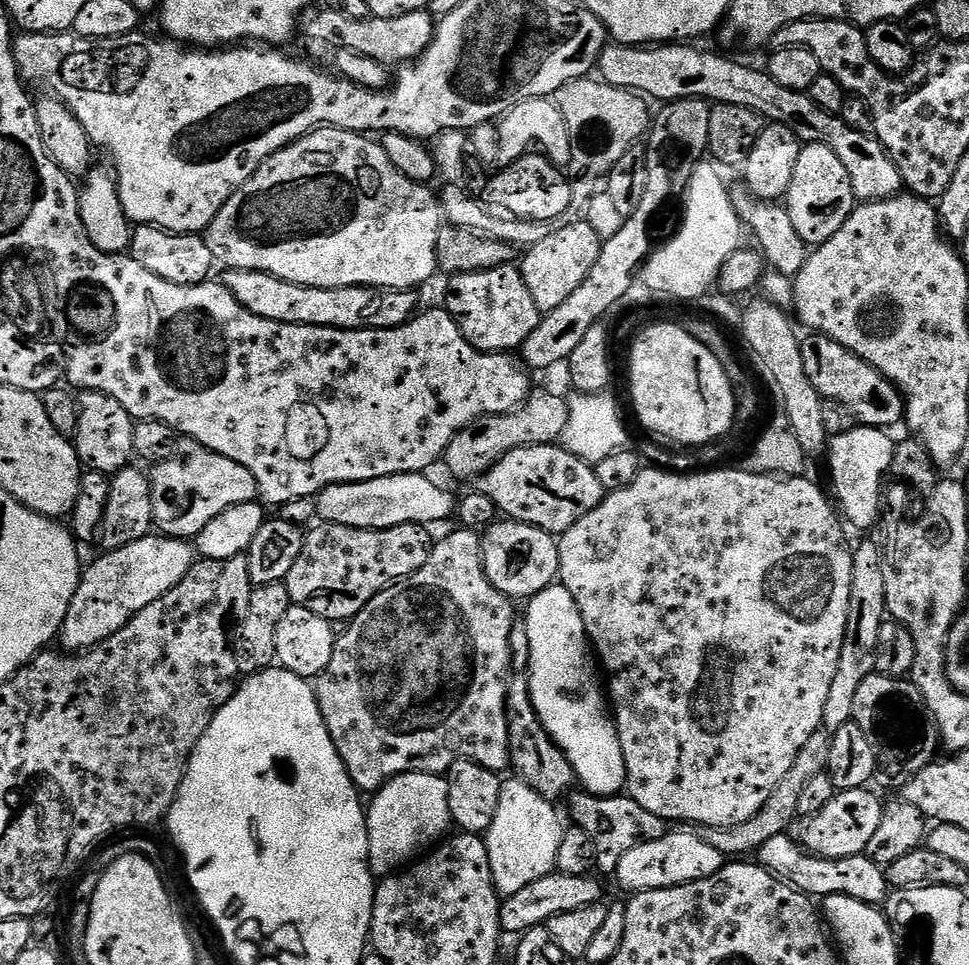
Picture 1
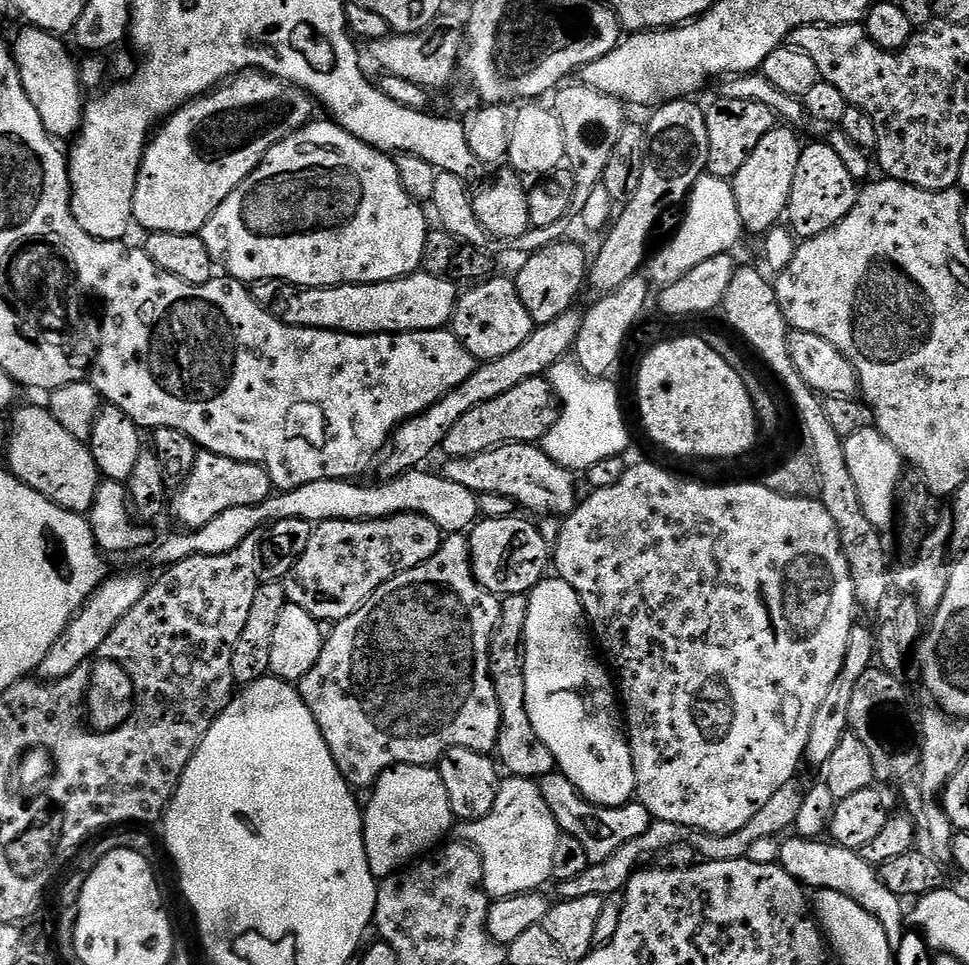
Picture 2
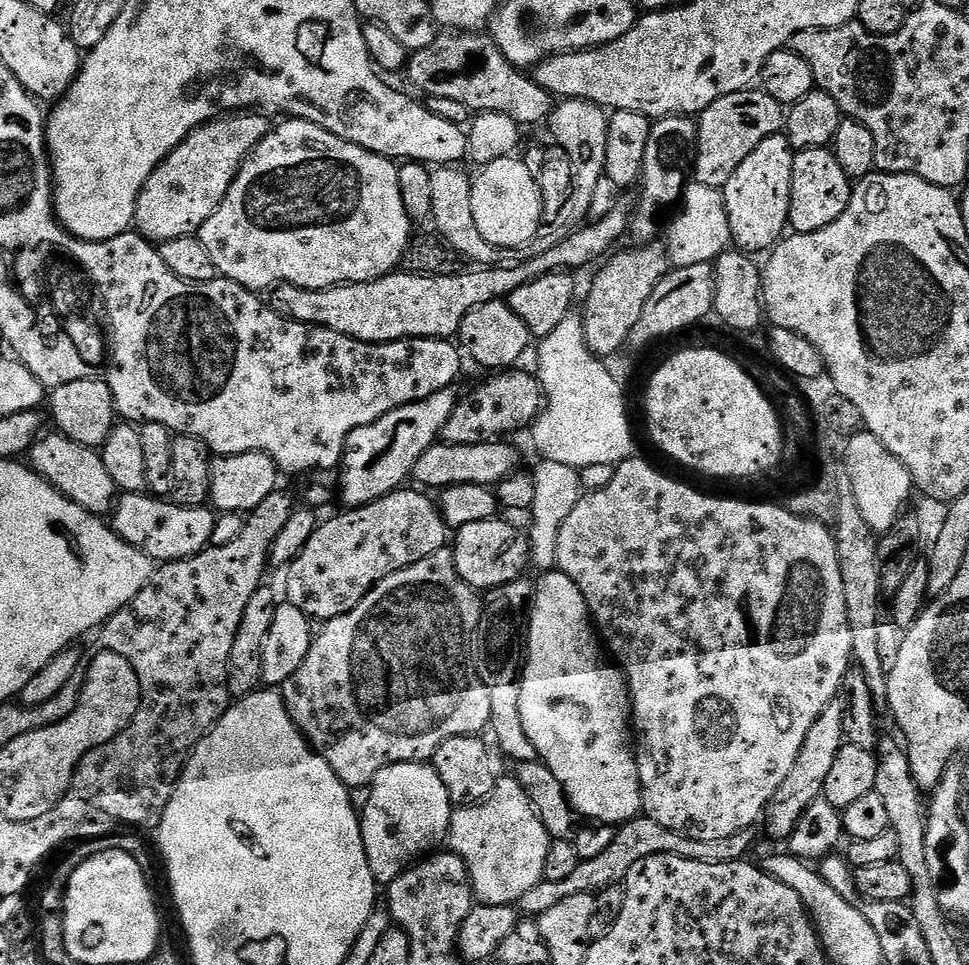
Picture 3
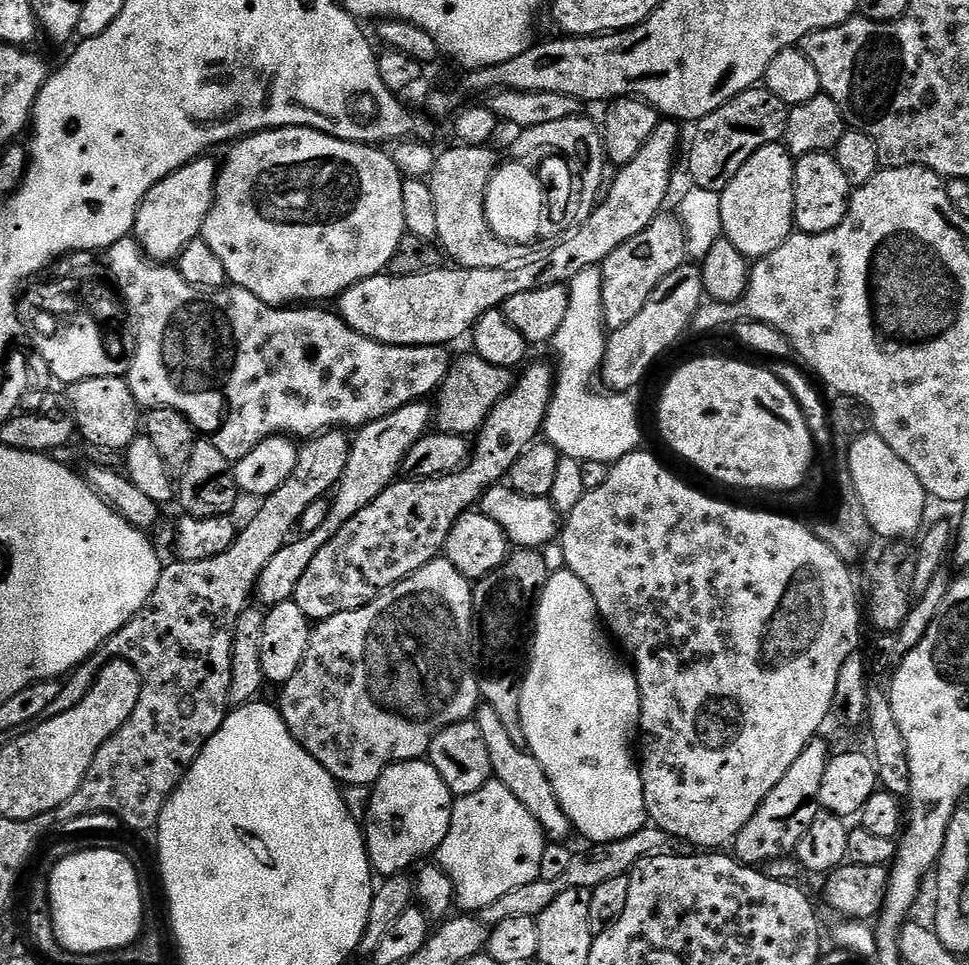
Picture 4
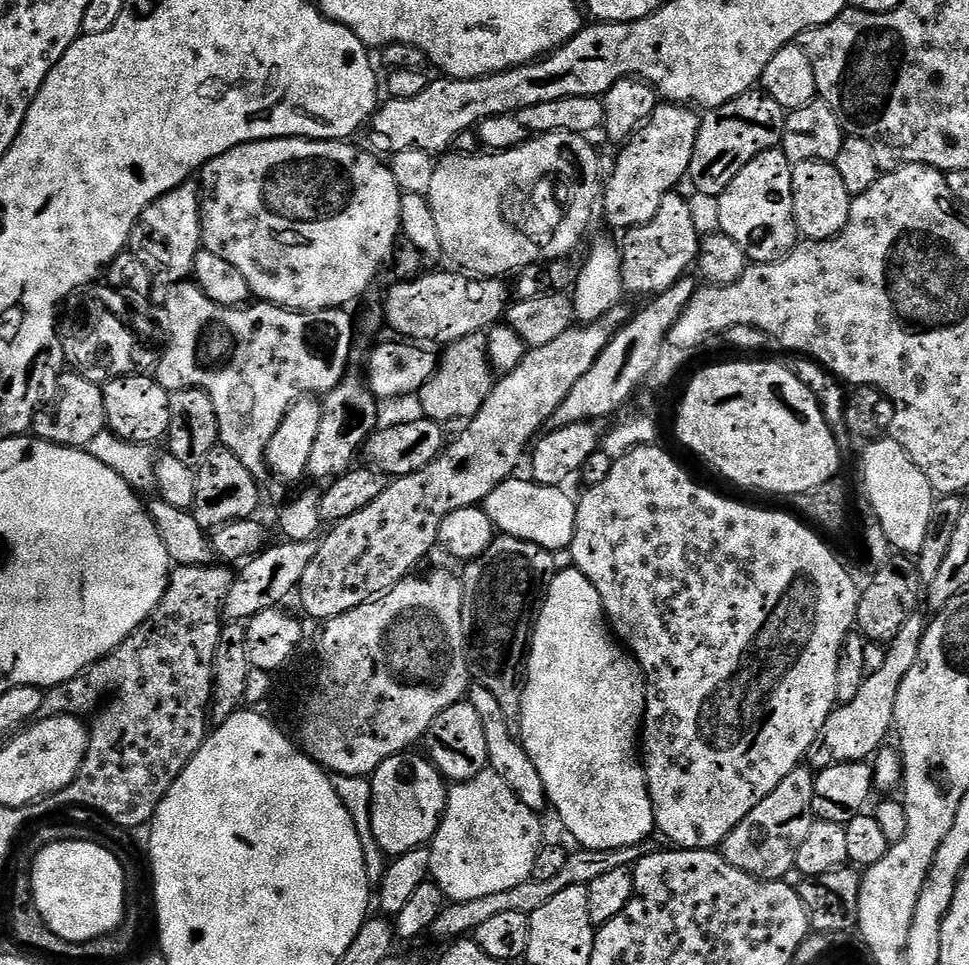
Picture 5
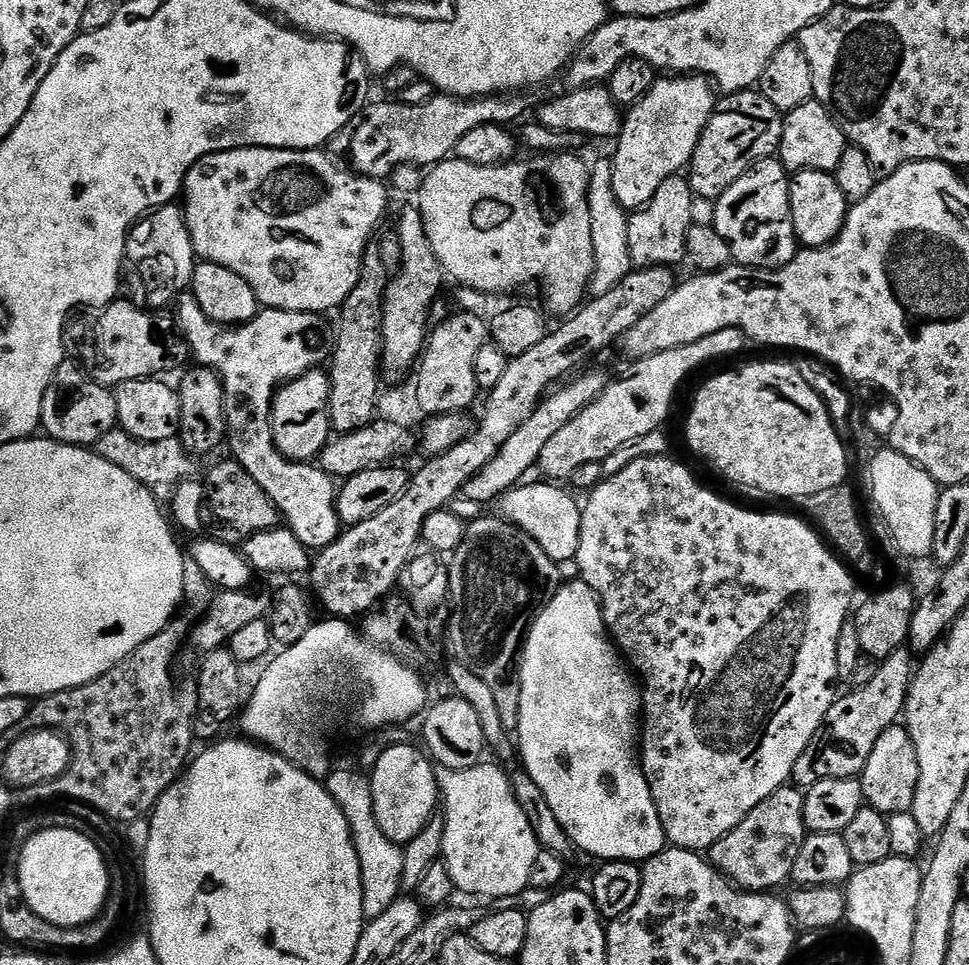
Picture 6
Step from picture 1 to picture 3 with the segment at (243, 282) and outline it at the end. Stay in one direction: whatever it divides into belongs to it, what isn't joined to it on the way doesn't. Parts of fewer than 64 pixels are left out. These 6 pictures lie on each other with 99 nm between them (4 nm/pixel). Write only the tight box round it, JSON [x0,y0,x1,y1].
[270,206,630,344]

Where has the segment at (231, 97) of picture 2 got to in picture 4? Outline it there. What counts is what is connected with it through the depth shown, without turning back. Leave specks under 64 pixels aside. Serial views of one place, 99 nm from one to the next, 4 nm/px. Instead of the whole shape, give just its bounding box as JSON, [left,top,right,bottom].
[131,158,218,265]

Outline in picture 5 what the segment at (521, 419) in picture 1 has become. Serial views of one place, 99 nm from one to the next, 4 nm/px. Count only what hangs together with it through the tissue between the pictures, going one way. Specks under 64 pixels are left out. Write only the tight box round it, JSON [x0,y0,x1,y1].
[418,332,494,426]

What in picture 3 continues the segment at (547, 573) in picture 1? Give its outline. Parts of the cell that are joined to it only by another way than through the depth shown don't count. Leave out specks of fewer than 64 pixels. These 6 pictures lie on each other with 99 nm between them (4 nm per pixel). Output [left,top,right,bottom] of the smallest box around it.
[451,519,529,590]

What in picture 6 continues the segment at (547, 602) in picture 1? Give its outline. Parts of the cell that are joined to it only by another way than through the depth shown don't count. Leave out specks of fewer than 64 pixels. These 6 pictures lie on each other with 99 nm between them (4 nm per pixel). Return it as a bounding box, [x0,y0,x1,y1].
[516,578,666,862]

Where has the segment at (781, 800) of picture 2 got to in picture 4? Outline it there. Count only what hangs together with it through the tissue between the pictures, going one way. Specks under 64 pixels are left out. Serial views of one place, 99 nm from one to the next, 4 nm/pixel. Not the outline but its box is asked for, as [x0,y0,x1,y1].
[478,826,698,926]

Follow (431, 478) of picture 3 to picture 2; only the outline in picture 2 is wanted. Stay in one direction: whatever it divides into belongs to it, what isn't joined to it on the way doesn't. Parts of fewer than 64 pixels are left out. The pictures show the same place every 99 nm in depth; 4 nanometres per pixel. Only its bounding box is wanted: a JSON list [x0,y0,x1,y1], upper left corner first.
[442,444,578,518]

